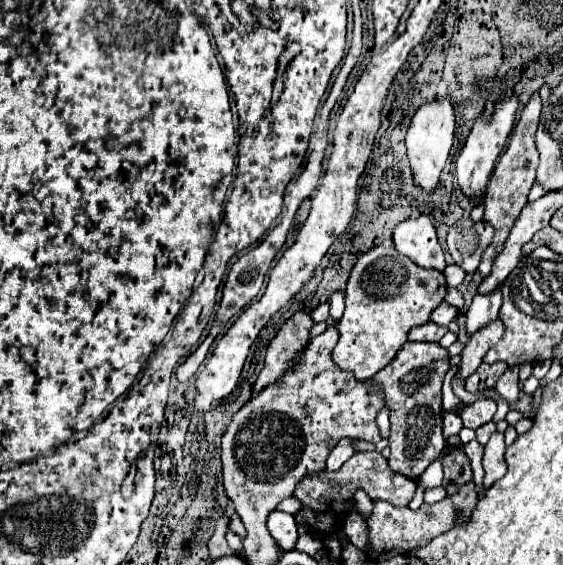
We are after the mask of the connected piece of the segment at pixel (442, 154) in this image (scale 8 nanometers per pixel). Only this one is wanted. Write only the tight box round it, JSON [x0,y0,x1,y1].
[405,96,455,192]

